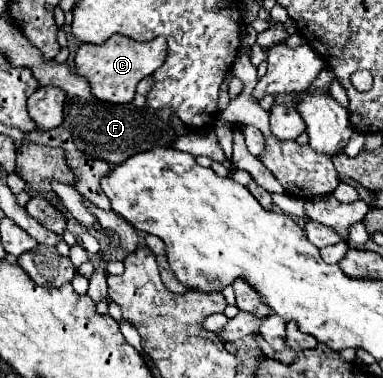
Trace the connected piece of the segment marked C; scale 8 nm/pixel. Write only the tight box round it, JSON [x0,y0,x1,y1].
[75,35,167,103]

